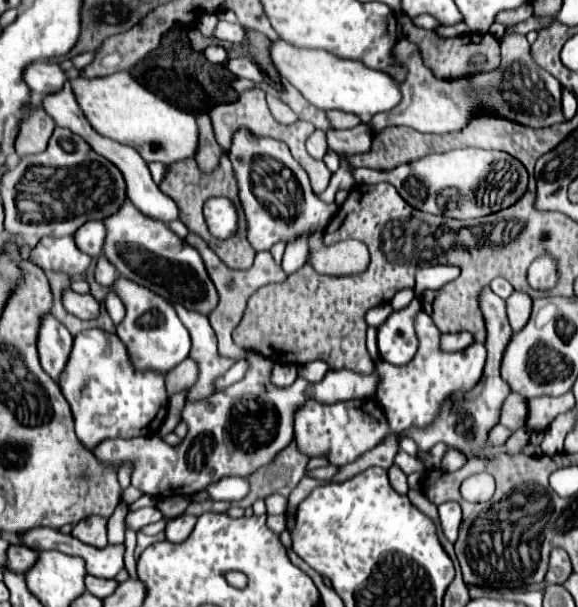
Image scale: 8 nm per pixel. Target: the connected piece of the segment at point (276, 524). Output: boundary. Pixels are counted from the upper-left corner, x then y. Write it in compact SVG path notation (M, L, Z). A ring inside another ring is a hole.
M269 515L267 517L267 525L269 525L269 529L273 531L273 533L277 533L277 535L281 535L287 527L285 527L285 515Z

